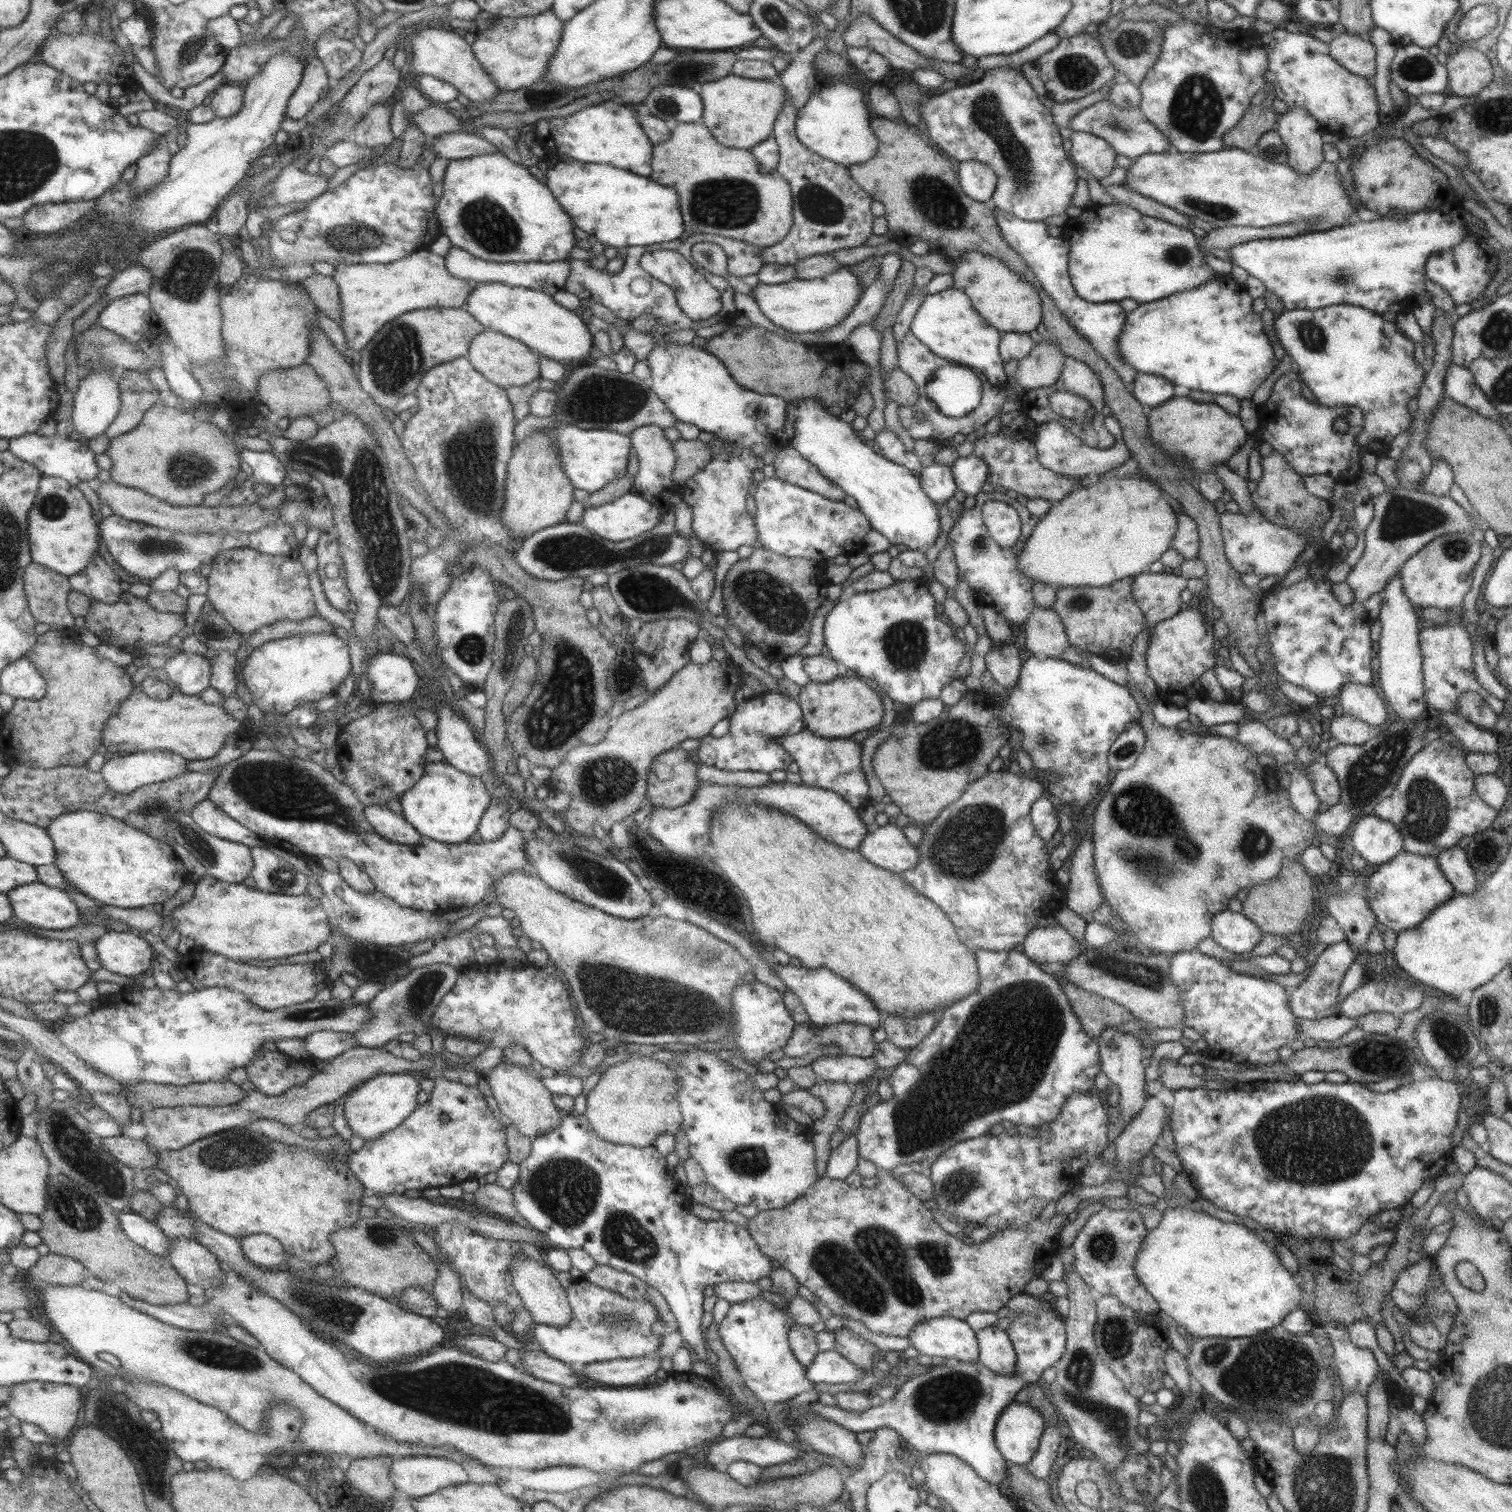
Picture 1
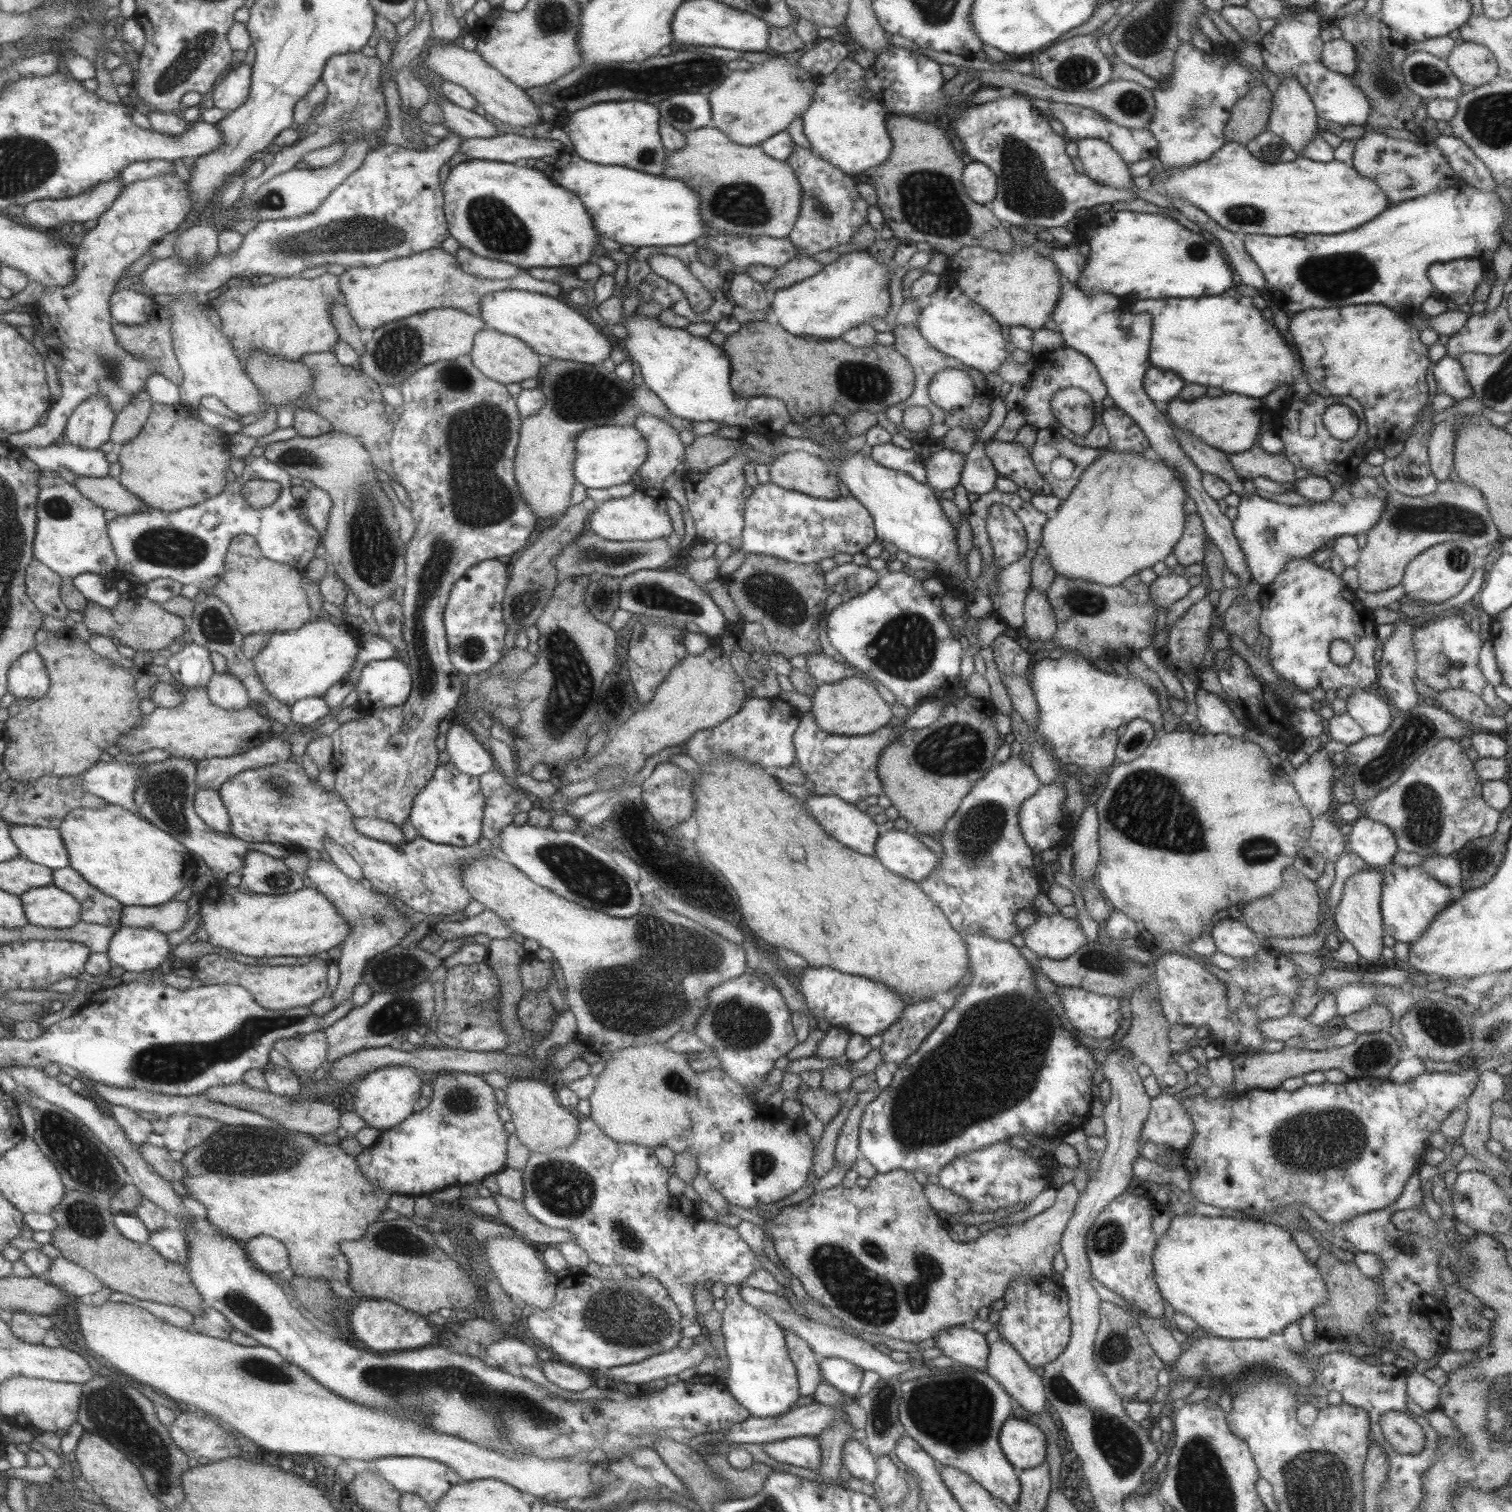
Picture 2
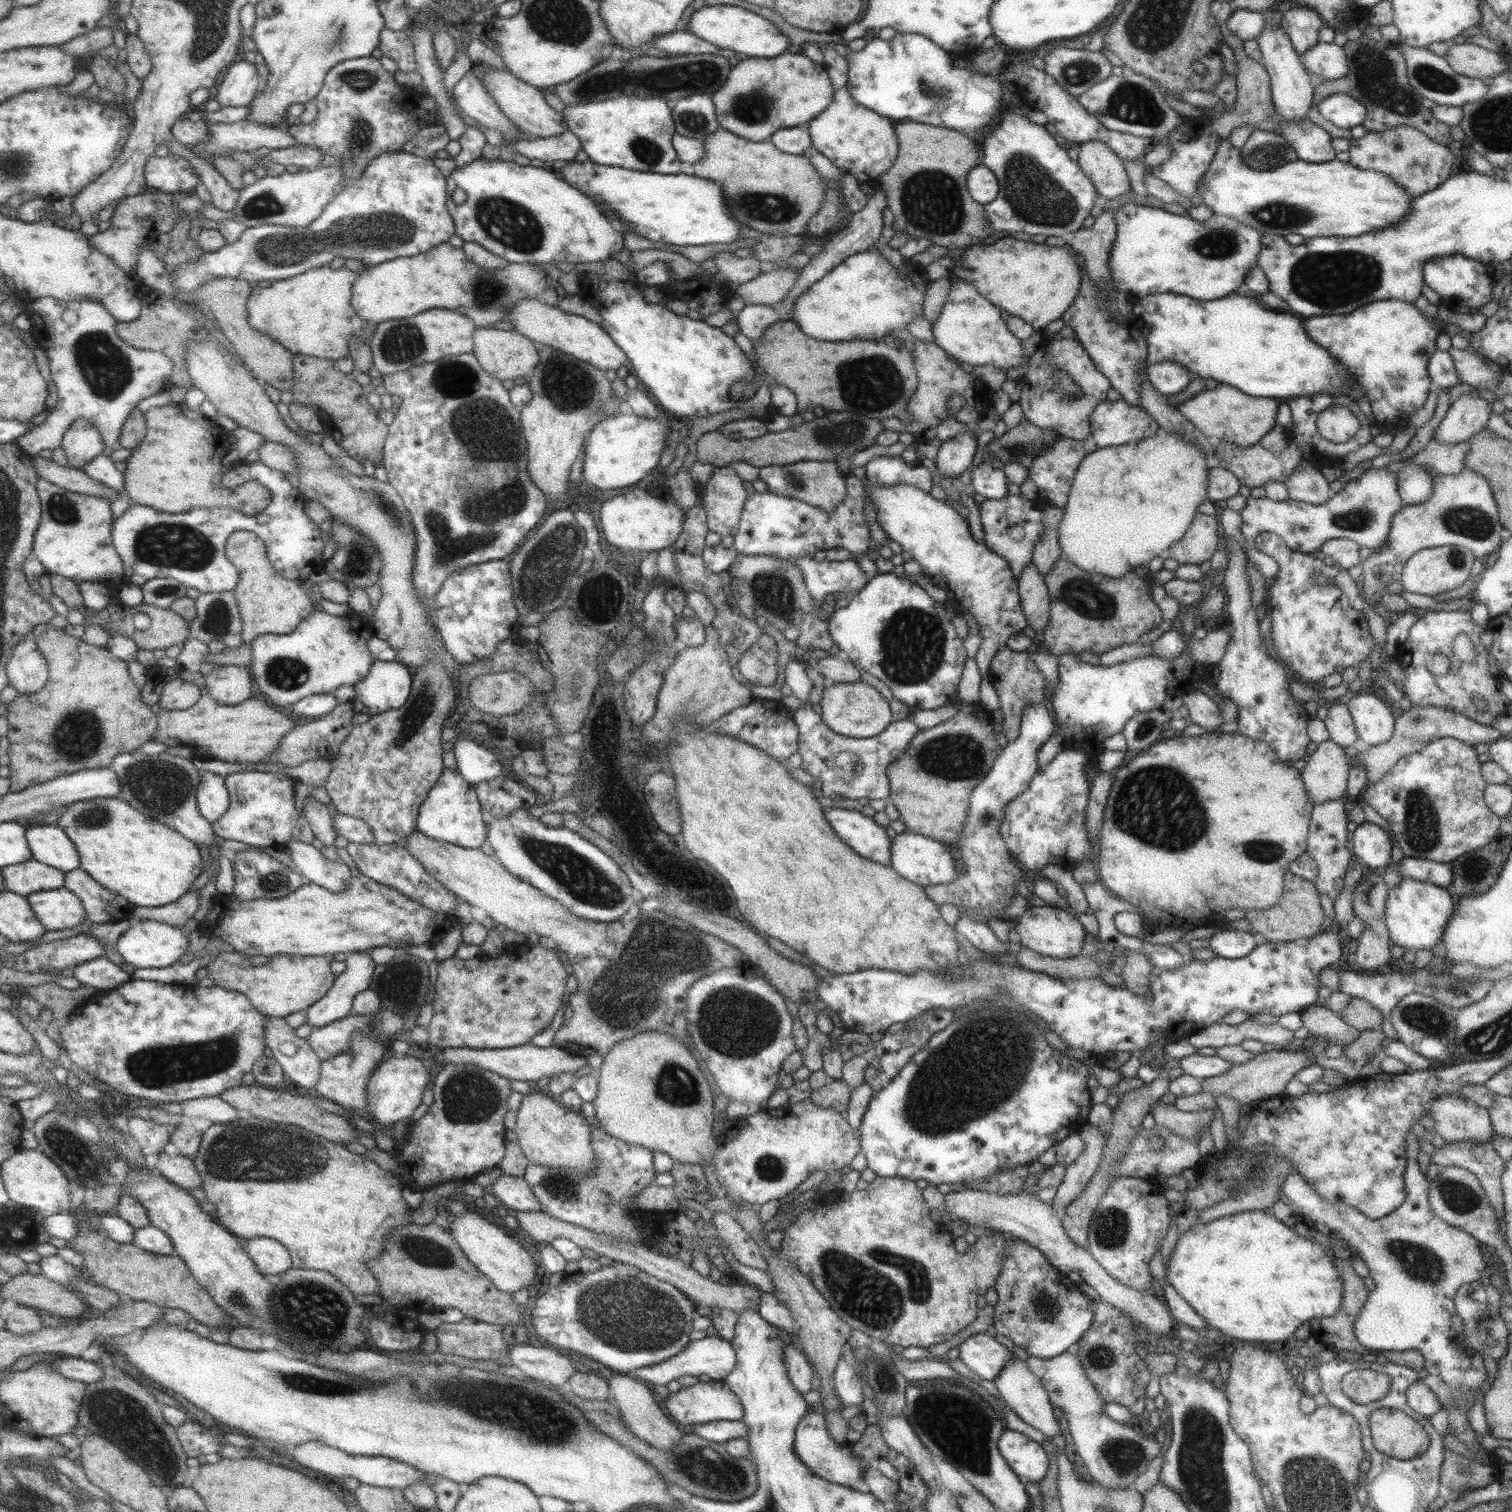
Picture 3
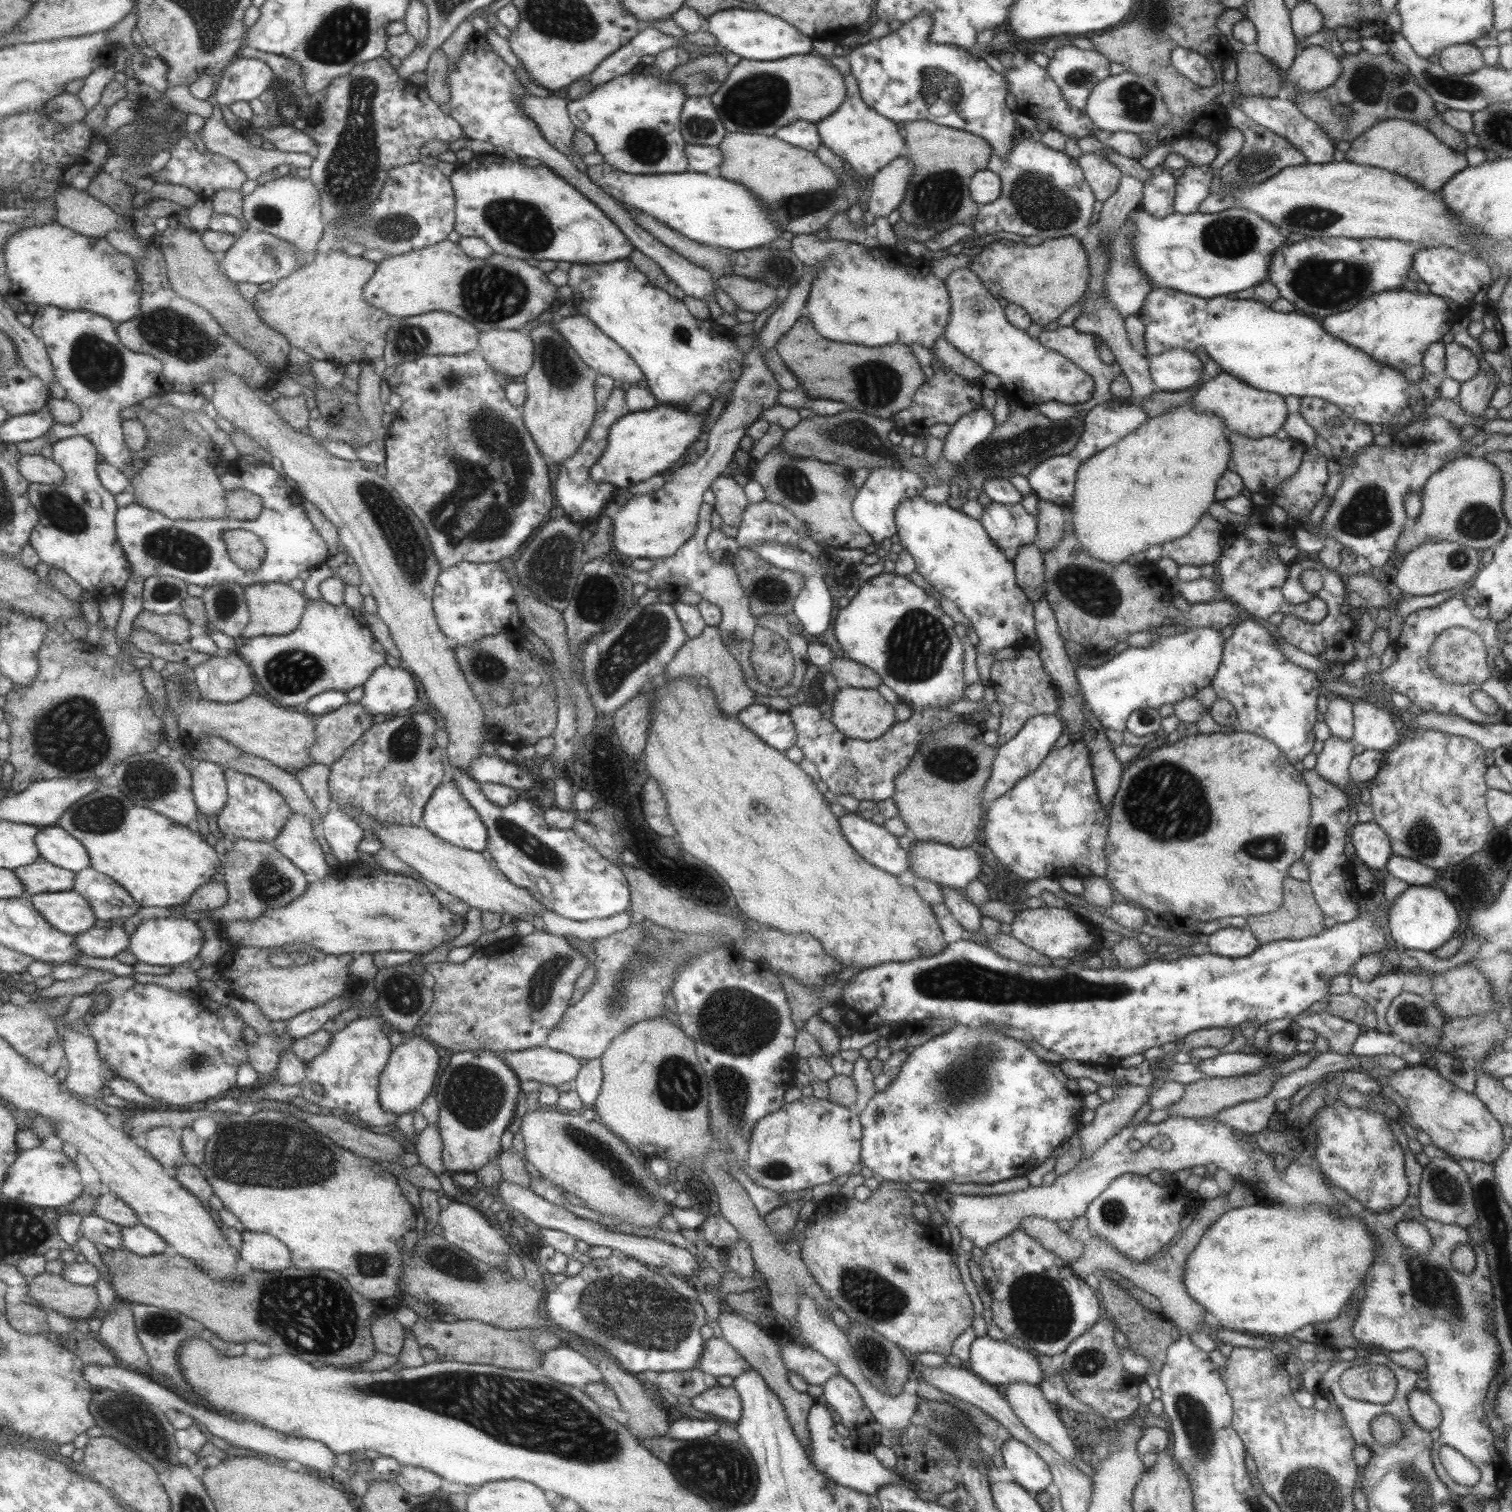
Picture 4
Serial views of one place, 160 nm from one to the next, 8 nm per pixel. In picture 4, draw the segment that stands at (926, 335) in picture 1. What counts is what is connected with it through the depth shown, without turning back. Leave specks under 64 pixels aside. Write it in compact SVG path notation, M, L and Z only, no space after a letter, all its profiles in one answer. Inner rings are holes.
M966 267L953 270L945 279L944 284L949 294L949 318L946 320L942 337L949 341L949 344L952 344L958 352L979 364L985 372L998 376L1000 388L1012 399L1025 408L1034 407L1035 411L1037 411L1037 404L1042 402L1057 401L1063 404L1075 404L1089 400L1094 385L1090 376L1057 352L1047 351L1039 344L1038 339L1029 337L1025 330L1011 326L1007 322L1004 309L999 306L1001 301L987 292L973 271Z

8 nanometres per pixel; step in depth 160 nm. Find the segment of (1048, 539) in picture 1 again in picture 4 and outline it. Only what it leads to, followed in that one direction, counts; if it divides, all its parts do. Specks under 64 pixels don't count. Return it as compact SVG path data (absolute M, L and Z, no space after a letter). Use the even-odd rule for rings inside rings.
M1188 404L1182 406L1174 406L1159 416L1151 416L1141 423L1133 432L1126 434L1119 439L1115 444L1111 444L1084 460L1076 470L1076 483L1074 484L1073 500L1071 507L1065 513L1065 517L1071 520L1072 531L1076 536L1078 546L1086 552L1091 558L1106 562L1107 564L1119 564L1125 561L1129 556L1135 556L1137 552L1145 552L1147 548L1162 545L1164 542L1175 540L1183 536L1186 532L1192 529L1194 524L1197 524L1199 517L1207 512L1208 507L1216 501L1215 489L1217 479L1225 472L1229 460L1229 445L1226 439L1228 432L1223 420L1219 420L1216 416L1208 414L1208 412L1197 412L1191 409Z

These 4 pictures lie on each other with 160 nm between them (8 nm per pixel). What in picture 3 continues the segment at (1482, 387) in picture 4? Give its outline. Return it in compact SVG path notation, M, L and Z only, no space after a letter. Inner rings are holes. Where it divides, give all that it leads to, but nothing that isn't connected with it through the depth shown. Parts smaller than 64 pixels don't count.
M1475 391L1471 393L1459 396L1446 410L1445 416L1434 428L1434 440L1441 444L1464 442L1485 428L1487 418L1492 412L1491 404L1478 397Z

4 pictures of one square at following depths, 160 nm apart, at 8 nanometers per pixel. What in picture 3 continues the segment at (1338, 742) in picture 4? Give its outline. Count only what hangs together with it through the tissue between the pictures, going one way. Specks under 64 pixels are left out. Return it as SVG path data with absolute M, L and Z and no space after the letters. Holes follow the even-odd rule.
M1325 740L1317 745L1313 754L1305 757L1305 764L1300 770L1301 781L1313 805L1347 795L1350 755L1331 740Z

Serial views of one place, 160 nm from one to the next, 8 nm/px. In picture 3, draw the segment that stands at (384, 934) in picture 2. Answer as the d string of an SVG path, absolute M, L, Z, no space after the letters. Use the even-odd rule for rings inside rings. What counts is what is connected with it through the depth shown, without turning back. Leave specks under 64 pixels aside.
M291 841L283 847L283 851L290 856L295 868L301 871L309 882L318 884L331 892L337 894L343 892L352 878L347 865L339 860L329 860L313 844ZM370 950L346 954L344 971L337 977L333 988L307 1010L308 1024L313 1028L324 1027L340 1018L345 1018L345 1015L352 1010L354 996L369 989L372 972L376 967L369 955Z

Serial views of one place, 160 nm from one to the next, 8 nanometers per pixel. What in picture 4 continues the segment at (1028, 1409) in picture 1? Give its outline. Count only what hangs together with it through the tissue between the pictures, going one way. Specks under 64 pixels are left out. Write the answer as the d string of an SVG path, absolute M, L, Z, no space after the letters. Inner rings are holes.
M1009 1437L1000 1446L1000 1457L1016 1482L1026 1491L1039 1495L1052 1489L1052 1476L1047 1464L1020 1440Z

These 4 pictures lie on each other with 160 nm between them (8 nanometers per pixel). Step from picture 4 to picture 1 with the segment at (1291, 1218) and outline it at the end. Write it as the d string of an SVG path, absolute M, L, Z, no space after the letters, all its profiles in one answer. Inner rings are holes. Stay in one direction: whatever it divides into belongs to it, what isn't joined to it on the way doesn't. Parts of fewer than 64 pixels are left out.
M1186 1207L1166 1208L1162 1212L1161 1224L1165 1234L1177 1236L1173 1238L1175 1242L1157 1242L1157 1226L1147 1231L1135 1254L1133 1272L1157 1301L1159 1311L1181 1324L1189 1334L1197 1338L1255 1336L1257 1332L1277 1326L1289 1312L1299 1308L1300 1292L1292 1274L1279 1263L1273 1247L1267 1246L1254 1231L1240 1223L1221 1222L1207 1213L1193 1212Z

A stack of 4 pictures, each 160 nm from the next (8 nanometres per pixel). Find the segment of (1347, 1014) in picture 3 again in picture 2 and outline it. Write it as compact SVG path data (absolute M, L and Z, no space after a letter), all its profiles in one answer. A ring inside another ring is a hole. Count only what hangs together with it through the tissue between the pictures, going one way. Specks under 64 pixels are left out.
M1379 1002L1343 1017L1344 1024L1357 1034L1386 1030L1390 1026L1391 1013Z

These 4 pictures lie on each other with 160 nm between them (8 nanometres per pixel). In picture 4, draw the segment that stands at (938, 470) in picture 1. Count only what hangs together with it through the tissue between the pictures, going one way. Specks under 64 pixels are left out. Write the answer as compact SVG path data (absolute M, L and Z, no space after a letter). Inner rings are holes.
M982 406L962 414L943 439L941 455L953 464L961 464L967 455L993 430L995 422L989 411Z

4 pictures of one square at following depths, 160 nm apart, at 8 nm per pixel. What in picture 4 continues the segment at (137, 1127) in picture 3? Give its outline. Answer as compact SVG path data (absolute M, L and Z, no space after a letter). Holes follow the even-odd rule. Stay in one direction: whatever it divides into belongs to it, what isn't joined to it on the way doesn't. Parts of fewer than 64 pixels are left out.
M158 1126L146 1132L146 1147L157 1160L164 1164L169 1175L175 1177L176 1166L181 1164L179 1156L185 1155L182 1137L170 1126Z

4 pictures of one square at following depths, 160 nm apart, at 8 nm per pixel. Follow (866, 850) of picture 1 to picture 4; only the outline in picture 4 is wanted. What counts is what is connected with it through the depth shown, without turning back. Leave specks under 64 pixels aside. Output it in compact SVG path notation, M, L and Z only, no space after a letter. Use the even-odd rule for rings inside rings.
M914 841L908 849L908 871L914 878L922 878L924 881L931 880L940 886L949 886L955 889L964 889L966 884L974 880L981 870L981 865L985 862L983 858L971 849L953 848L947 844L940 844L927 841Z

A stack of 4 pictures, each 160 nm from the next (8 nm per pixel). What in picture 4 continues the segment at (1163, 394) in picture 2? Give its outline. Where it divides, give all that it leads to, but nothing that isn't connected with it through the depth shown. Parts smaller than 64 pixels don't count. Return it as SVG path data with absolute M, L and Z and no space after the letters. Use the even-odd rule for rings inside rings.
M1174 348L1148 359L1148 370L1159 391L1177 392L1192 387L1204 374L1206 360L1196 354Z

